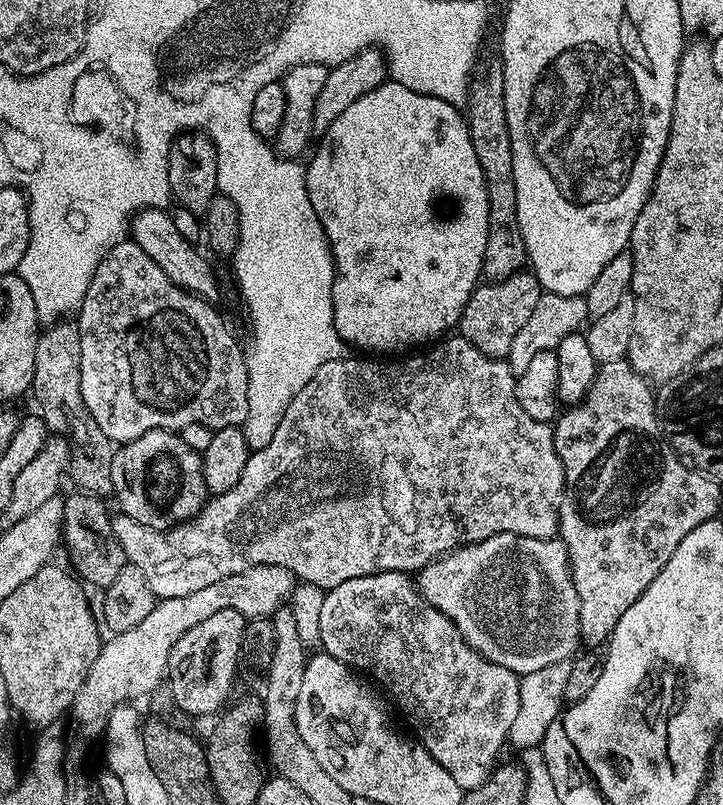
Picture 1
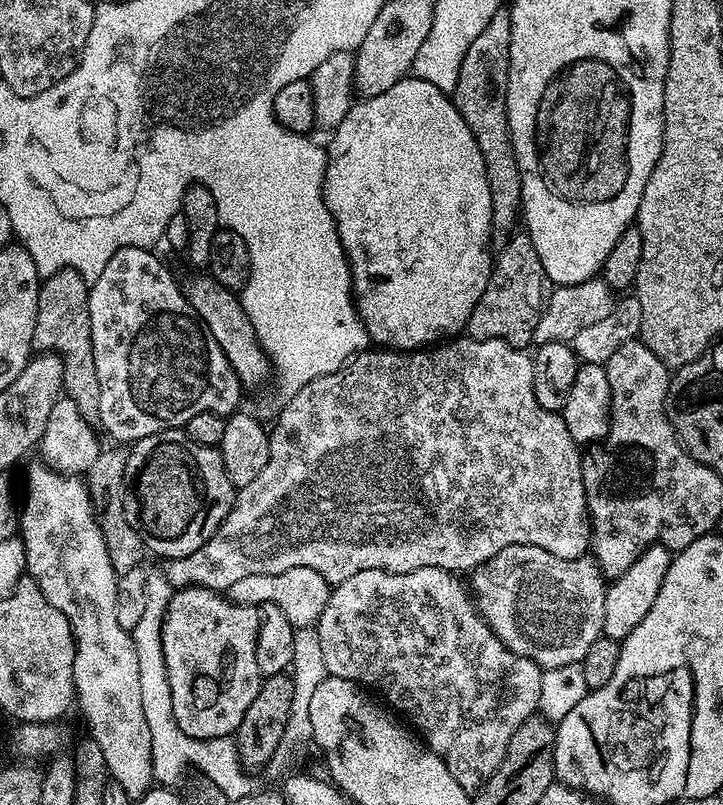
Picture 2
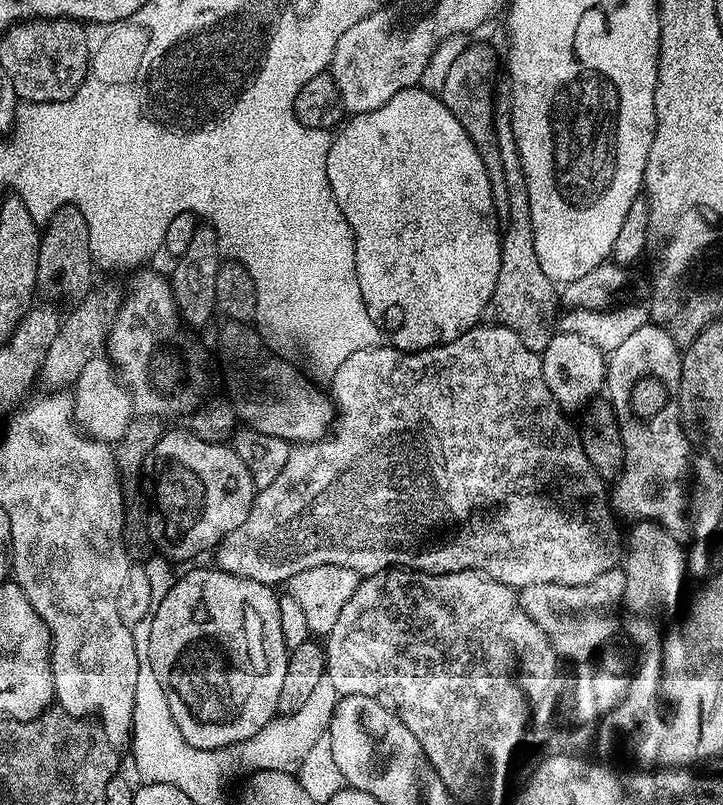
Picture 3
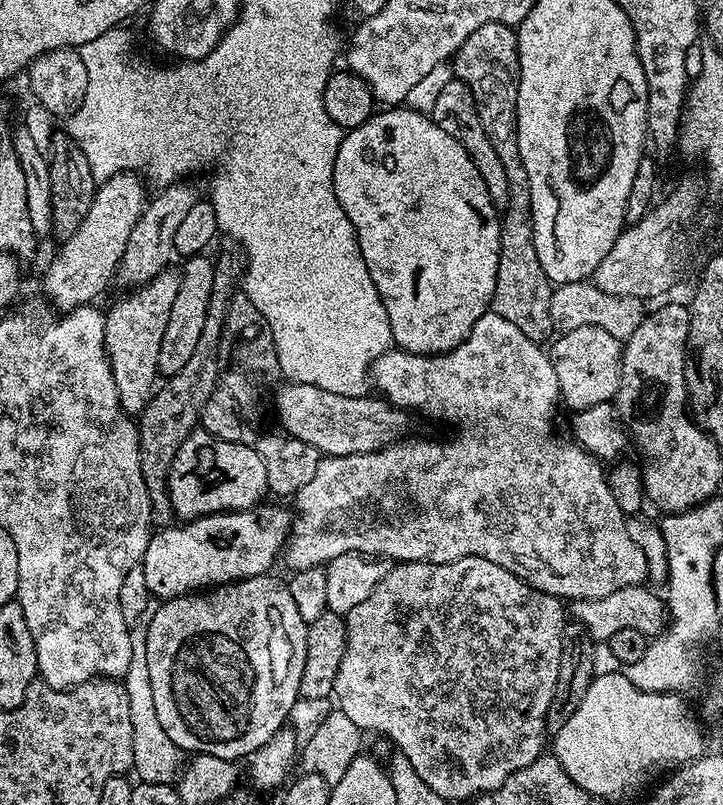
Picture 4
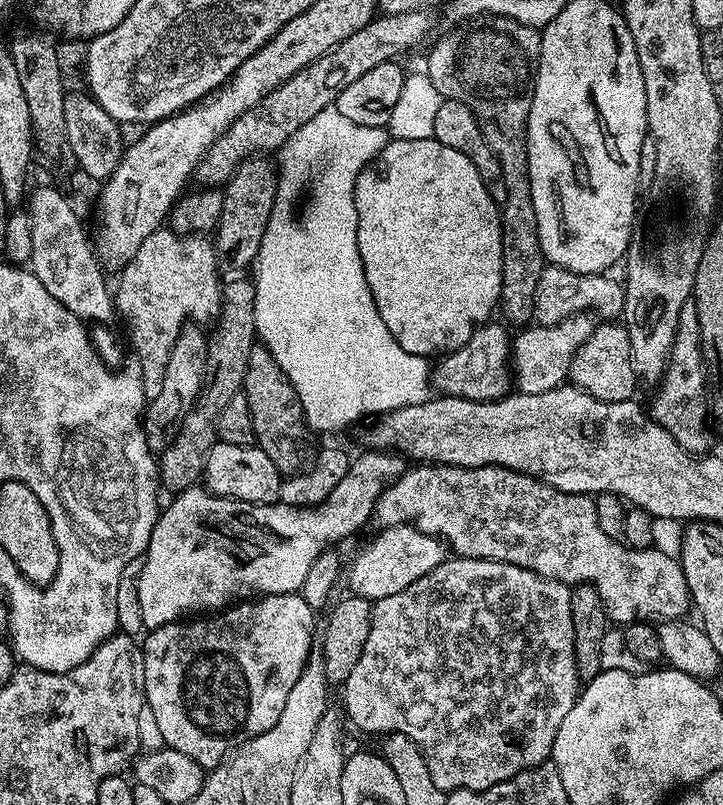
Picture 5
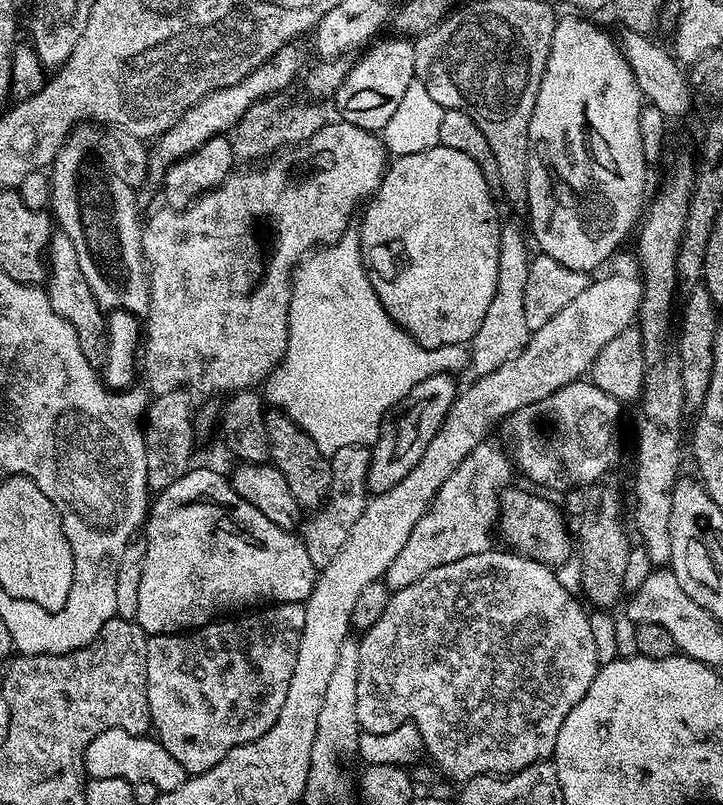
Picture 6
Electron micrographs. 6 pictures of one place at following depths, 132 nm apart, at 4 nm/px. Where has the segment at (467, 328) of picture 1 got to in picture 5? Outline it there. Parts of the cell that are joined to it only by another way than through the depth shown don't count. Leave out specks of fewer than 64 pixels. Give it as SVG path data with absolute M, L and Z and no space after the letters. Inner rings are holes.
M489 16L481 19L479 22L473 23L471 26L464 26L461 28L464 28L461 32L450 32L446 36L442 37L441 40L429 50L426 73L430 78L430 82L437 87L438 94L443 96L443 99L466 102L466 106L470 106L470 110L474 114L474 118L482 130L482 138L490 146L490 150L494 154L494 158L498 158L498 166L502 166L502 178L504 179L504 185L506 186L506 198L504 199L500 214L500 222L504 226L504 229L502 230L502 254L504 255L504 261L502 262L502 290L500 291L500 302L498 308L501 313L504 311L504 316L510 323L520 324L516 326L524 326L527 325L534 317L534 290L538 290L538 278L542 278L542 270L546 267L544 252L540 249L540 235L538 234L538 226L536 225L534 202L532 201L530 178L528 177L528 115L530 114L532 82L536 75L536 63L540 60L540 32L537 31L537 29L531 28L529 24L523 24L517 20L511 20L509 16Z

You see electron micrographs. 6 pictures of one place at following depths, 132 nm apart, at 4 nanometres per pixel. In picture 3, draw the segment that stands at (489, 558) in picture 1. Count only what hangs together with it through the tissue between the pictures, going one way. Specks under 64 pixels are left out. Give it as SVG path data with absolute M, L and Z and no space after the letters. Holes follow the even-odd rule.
M617 566L598 574L596 578L585 584L559 584L558 582L534 582L519 589L520 605L534 622L538 622L538 630L546 634L550 646L556 651L557 657L564 656L571 662L587 661L597 650L604 647L618 632L617 612L621 607L623 586L626 584L623 567Z

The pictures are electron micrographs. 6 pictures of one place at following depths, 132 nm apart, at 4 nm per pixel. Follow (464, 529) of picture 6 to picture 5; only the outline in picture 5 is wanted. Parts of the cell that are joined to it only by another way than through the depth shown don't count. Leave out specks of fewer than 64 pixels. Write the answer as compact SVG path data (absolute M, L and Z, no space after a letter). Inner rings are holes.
M400 524L396 528L383 528L377 531L377 536L372 542L353 560L352 565L347 565L346 578L348 574L347 591L353 596L361 596L370 602L390 598L390 594L398 594L398 590L406 590L410 582L418 582L422 574L430 574L434 566L438 566L446 558L446 545L444 541L439 540L437 536L426 534L410 524Z

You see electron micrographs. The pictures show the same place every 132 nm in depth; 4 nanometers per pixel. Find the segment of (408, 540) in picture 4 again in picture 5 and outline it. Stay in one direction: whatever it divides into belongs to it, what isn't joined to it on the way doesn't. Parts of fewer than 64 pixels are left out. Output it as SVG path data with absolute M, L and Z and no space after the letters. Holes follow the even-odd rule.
M496 322L481 324L473 330L466 346L447 353L437 364L440 365L437 368L435 365L430 372L430 384L437 393L467 400L499 400L501 396L509 395L510 336ZM427 462L412 467L388 485L378 498L374 520L381 529L410 524L426 534L437 536L451 551L452 548L456 551L453 553L457 557L513 564L569 586L593 584L602 598L609 621L616 626L627 626L637 621L678 620L689 615L688 587L677 557L668 557L655 547L630 548L617 537L616 541L600 525L600 512L591 495L563 492L509 468L455 468Z

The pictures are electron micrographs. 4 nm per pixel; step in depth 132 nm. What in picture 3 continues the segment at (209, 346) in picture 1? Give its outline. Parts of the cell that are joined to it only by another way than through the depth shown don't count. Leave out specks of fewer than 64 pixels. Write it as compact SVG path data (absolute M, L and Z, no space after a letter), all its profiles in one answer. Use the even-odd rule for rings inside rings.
M156 272L138 273L132 280L132 289L129 292L127 289L126 295L121 299L118 314L108 328L106 355L123 380L132 399L132 407L139 415L165 418L164 416L172 416L175 412L187 413L205 399L209 391L208 356L191 334L193 335L177 313L169 277L159 276Z

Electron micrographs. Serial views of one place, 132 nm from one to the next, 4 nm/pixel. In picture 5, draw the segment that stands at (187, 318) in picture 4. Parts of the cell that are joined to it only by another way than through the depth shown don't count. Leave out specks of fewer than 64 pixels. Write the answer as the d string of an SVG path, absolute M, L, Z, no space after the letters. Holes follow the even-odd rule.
M195 323L185 324L174 342L174 350L170 350L170 359L166 362L166 378L162 378L162 390L158 390L158 398L147 401L142 419L148 449L154 454L167 450L168 443L175 438L184 416L194 407L206 383L209 337L204 331L203 327Z

